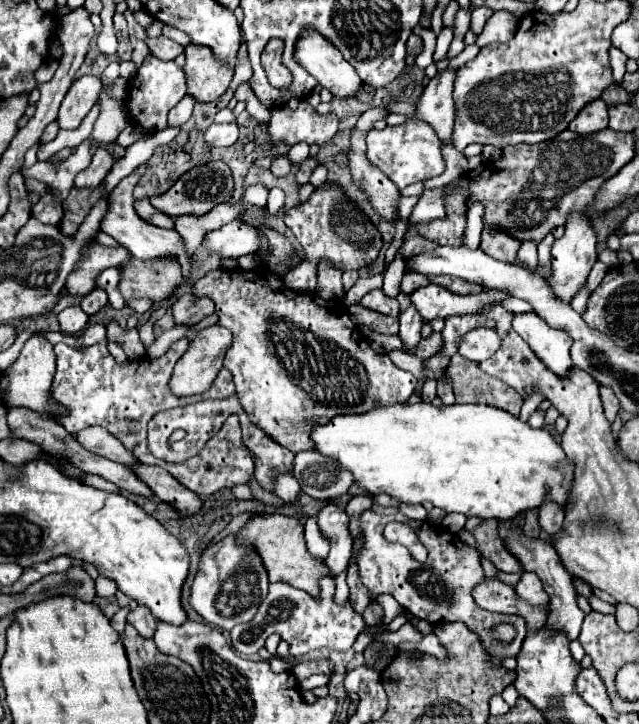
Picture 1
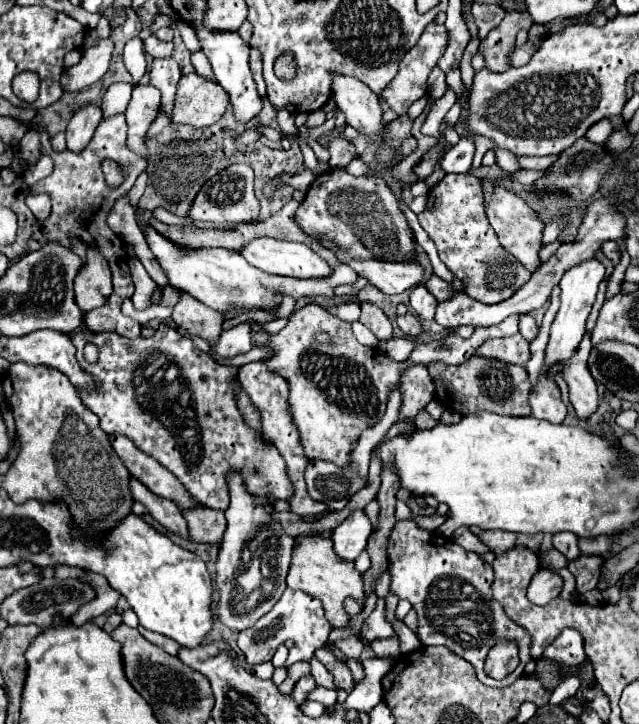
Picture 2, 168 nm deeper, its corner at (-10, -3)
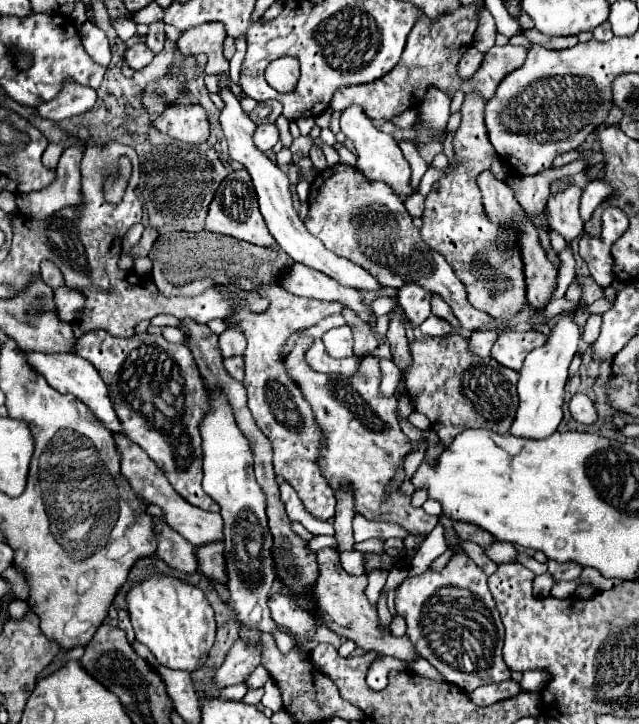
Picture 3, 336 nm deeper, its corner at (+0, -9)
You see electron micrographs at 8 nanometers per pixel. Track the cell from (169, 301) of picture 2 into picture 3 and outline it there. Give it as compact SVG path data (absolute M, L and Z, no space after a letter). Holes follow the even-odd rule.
M178 231L168 239L160 235L154 241L148 259L154 265L152 279L164 297L194 297L210 289L214 283L238 283L240 287L250 291L260 283L274 283L278 271L294 262L278 245L258 247L208 231L198 231L194 235Z

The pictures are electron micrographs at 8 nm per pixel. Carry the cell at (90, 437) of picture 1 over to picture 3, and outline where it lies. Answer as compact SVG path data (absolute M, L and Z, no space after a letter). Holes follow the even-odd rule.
M114 433L114 441L116 441L116 449L120 453L120 471L122 471L122 477L126 477L126 481L132 487L132 491L146 505L158 505L164 511L164 521L172 529L176 529L194 547L200 547L200 545L206 545L206 543L222 539L222 517L220 517L220 513L208 513L208 511L204 511L200 507L190 505L186 499L182 499L182 495L178 495L172 489L172 485L166 481L164 473L156 467L156 463L136 443L128 441L120 433Z

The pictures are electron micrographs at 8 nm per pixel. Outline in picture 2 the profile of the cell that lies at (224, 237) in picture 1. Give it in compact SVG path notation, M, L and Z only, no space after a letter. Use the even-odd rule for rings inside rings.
M254 239L242 251L242 257L272 275L296 277L296 279L320 279L330 277L332 267L308 245L290 243L278 239Z

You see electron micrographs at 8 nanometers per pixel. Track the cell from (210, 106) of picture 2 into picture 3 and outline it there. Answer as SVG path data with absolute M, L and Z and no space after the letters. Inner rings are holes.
M170 103L170 107L166 107L166 111L162 111L162 117L158 117L154 121L154 125L184 143L202 143L208 137L208 113L202 105L190 103Z

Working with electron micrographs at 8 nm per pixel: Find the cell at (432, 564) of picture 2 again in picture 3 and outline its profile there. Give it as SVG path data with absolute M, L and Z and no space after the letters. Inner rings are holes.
M452 555L442 571L428 567L422 575L406 577L396 587L396 613L406 619L406 635L414 643L414 649L428 659L444 679L464 691L510 679L510 669L502 659L504 625L486 579L486 573L468 555Z

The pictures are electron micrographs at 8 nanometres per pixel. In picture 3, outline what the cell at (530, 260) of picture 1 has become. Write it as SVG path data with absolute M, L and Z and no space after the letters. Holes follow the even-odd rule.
M570 185L566 191L552 193L546 201L550 229L558 231L566 241L576 239L578 233L584 229L584 221L580 219L580 213L578 213L580 195L582 195L582 189Z

